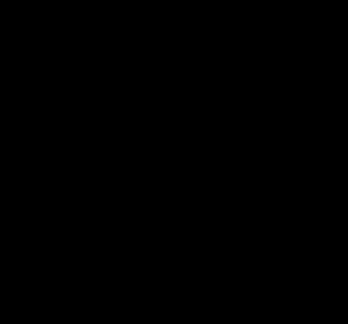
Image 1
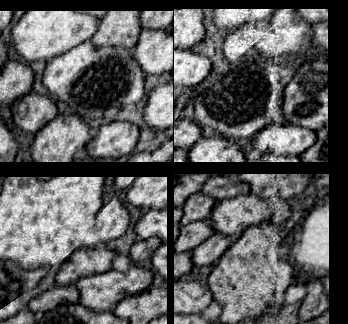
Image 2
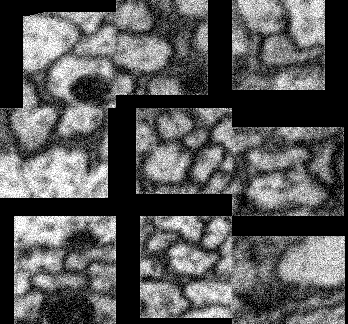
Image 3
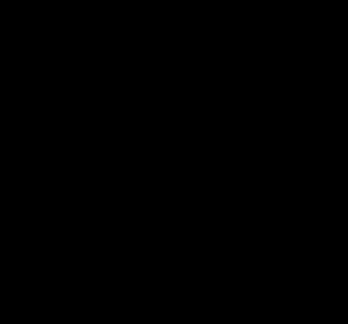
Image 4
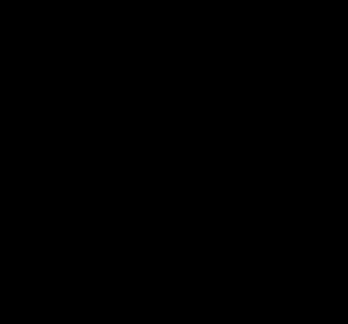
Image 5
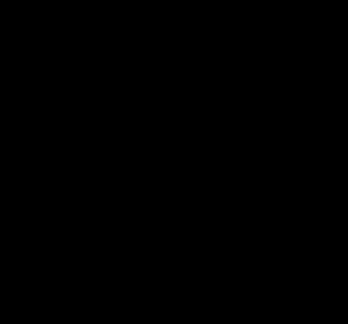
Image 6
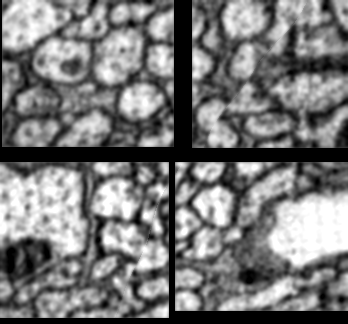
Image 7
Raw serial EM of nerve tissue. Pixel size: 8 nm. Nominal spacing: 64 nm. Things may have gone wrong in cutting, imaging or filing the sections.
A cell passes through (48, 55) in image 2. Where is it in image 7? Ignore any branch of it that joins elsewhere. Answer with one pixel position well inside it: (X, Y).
(19, 29)

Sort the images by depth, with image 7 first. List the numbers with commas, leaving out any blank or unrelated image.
7, 3, 2

